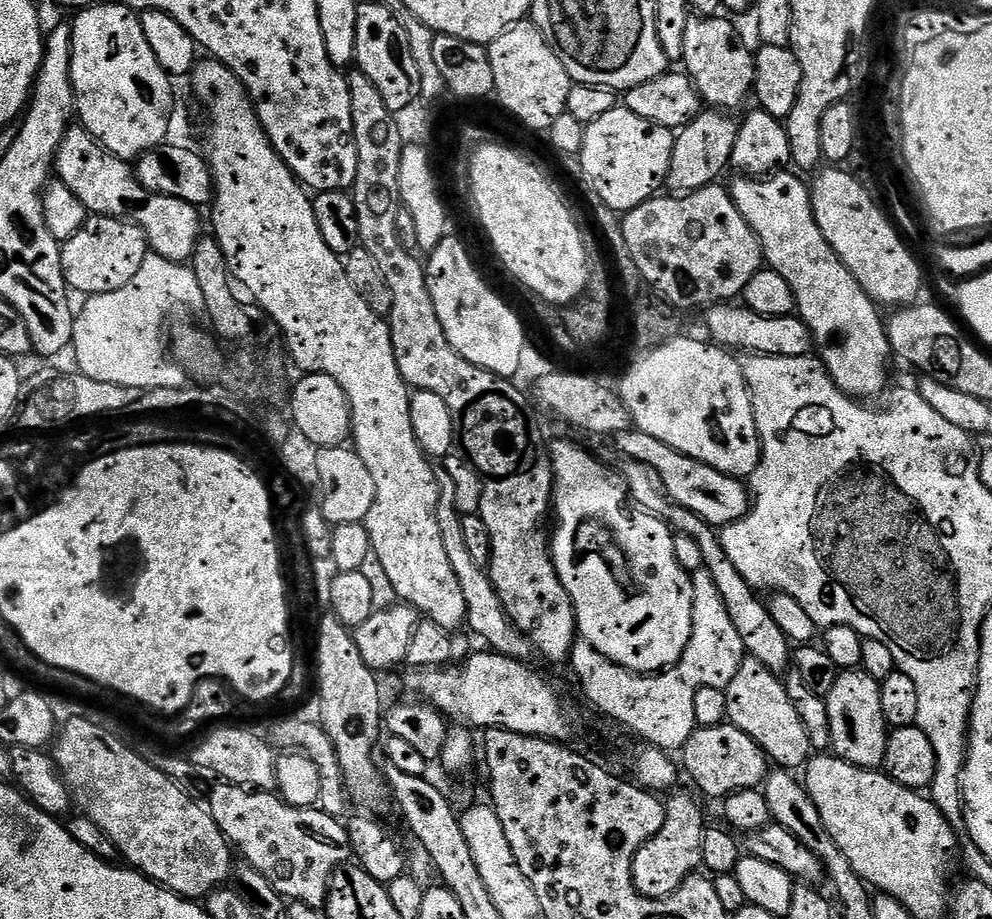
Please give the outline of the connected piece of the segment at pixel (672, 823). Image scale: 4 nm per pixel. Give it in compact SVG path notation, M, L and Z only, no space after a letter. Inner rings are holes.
M679 792L672 794L677 796L667 797L662 830L651 836L636 851L636 856L632 860L632 884L641 896L651 900L661 900L677 892L684 879L693 875L704 862L702 858L702 838L706 827L704 812L694 797Z

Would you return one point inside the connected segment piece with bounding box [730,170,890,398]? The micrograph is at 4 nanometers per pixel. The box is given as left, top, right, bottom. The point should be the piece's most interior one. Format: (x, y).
(845, 323)

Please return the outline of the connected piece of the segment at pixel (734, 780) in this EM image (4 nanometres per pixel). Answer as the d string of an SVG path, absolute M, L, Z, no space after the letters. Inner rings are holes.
M723 723L716 724L712 728L697 727L696 731L687 740L682 749L684 755L684 764L682 760L682 768L688 771L688 776L705 792L708 796L717 796L723 798L731 796L733 792L741 792L747 788L759 789L764 781L768 779L770 771L770 761L767 756L754 742L754 738L750 738L742 730L738 730L733 724Z

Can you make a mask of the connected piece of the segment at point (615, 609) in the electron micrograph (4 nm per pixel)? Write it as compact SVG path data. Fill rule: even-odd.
M556 440L551 441L550 455L552 457L552 479L554 481L554 516L556 512L556 520L560 523L556 528L556 536L554 532L551 537L550 551L558 578L562 582L562 586L566 586L566 594L570 594L572 599L579 635L590 646L594 646L594 650L598 650L598 654L610 658L610 662L614 662L631 672L655 674L674 667L682 658L682 654L690 642L692 623L694 622L694 586L690 573L682 570L682 566L678 566L678 558L674 558L673 529L665 520L659 520L657 516L651 516L648 512L641 512L632 503L628 490L624 487L619 475L615 471L607 472L586 449L579 448L578 445L571 444L568 440Z

